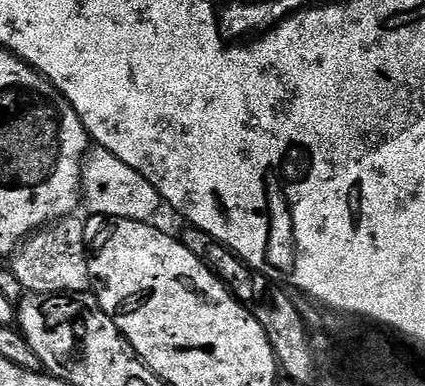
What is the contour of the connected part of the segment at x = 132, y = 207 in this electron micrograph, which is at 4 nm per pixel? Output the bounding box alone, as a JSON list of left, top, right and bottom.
[82,147,164,222]

